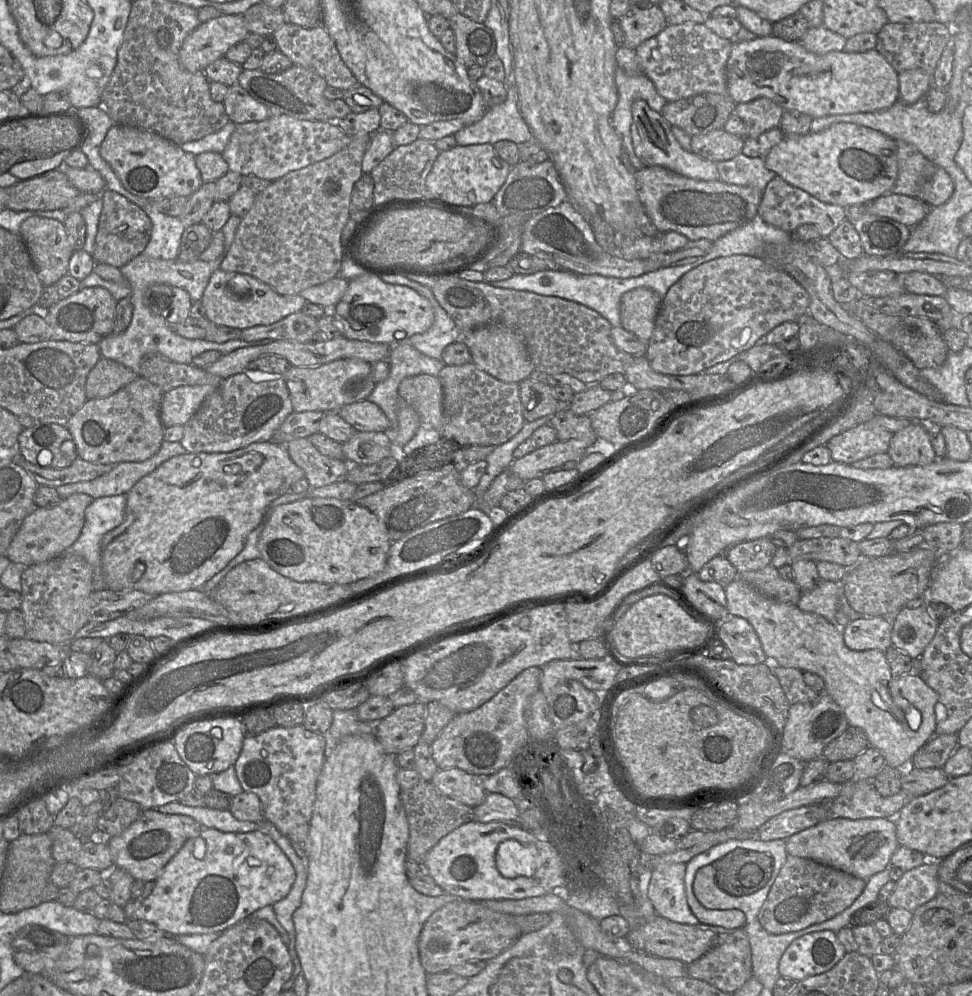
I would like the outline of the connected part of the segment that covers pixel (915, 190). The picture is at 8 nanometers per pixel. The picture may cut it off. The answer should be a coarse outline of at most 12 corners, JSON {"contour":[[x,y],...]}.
{"contour":[[895,141],[898,174],[891,193],[931,207],[954,182],[914,145]]}

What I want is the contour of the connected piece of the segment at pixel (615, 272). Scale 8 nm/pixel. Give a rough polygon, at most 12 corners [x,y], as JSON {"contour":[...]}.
{"contour":[[569,198],[528,217],[521,251],[577,274],[630,278],[704,256],[713,243],[626,260],[597,243]]}

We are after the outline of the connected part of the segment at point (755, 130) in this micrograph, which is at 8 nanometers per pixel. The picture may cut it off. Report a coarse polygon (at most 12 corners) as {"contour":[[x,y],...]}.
{"contour":[[760,97],[736,103],[733,114],[750,137],[779,127],[784,109]]}

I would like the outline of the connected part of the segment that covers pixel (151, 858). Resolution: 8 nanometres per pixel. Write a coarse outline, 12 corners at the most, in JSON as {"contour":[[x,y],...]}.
{"contour":[[142,810],[108,846],[115,867],[155,882],[202,824]]}

